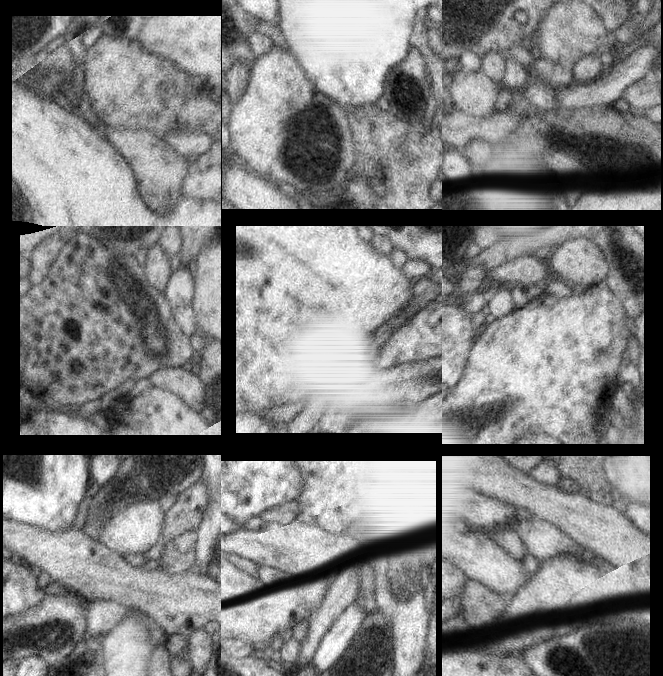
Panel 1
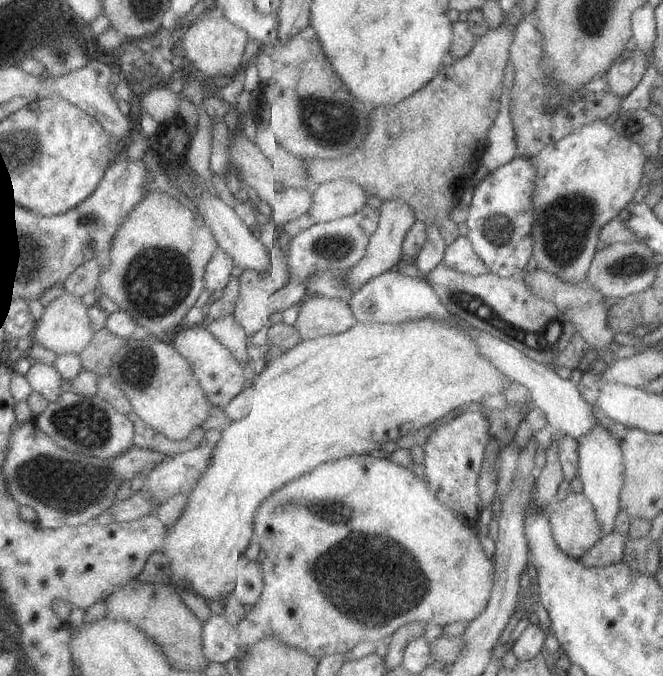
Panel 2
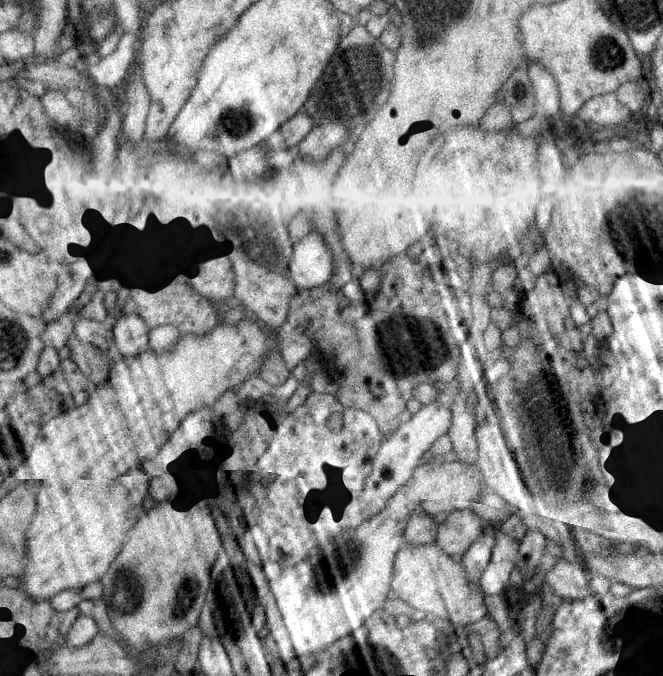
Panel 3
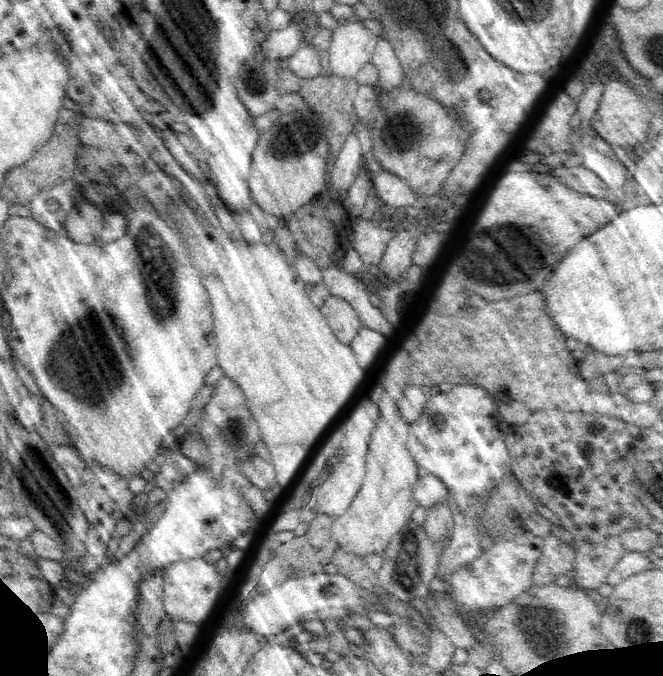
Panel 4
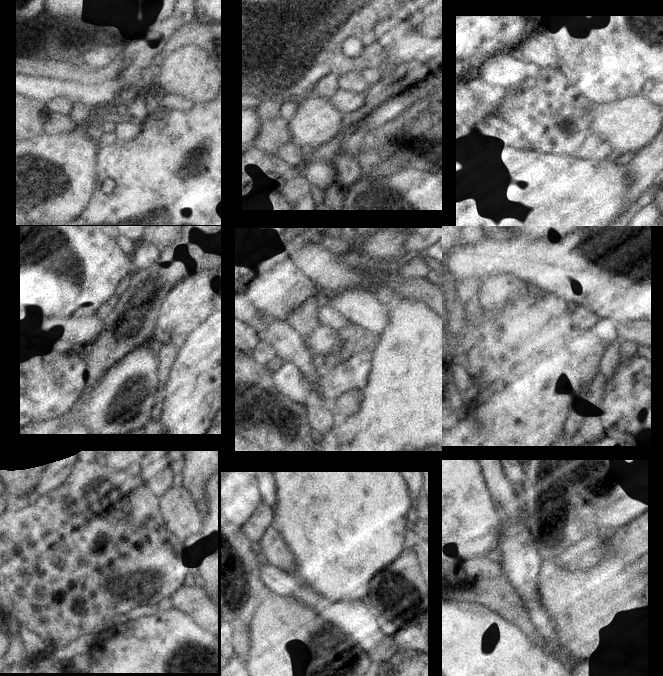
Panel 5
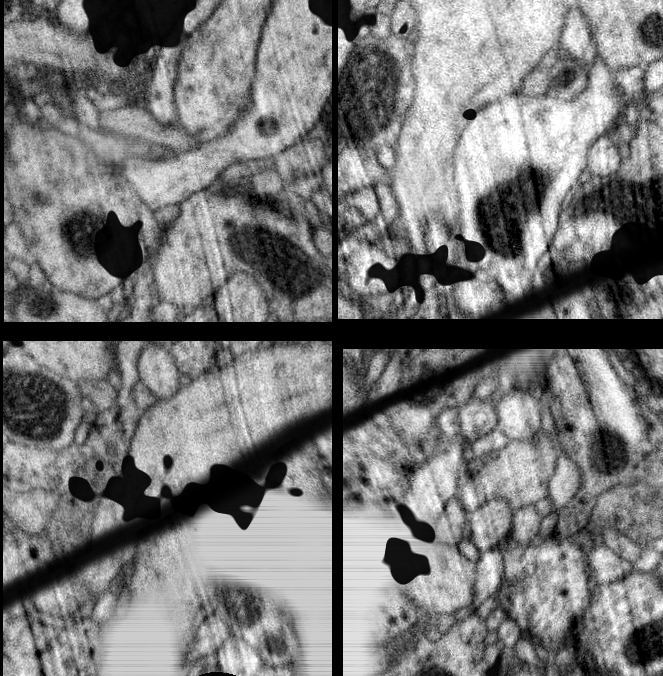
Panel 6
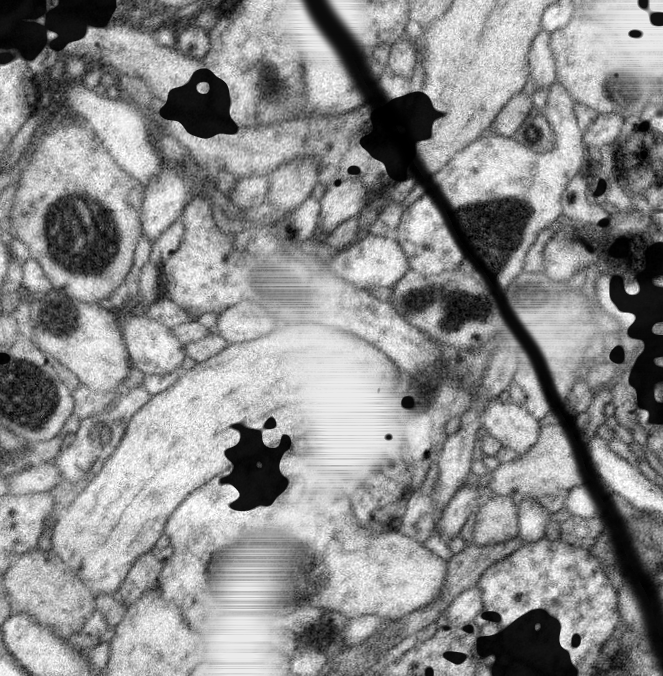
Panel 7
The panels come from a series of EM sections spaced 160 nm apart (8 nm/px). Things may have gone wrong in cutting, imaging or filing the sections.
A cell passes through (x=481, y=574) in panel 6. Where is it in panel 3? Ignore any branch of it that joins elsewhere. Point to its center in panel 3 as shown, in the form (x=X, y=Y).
(x=475, y=560)

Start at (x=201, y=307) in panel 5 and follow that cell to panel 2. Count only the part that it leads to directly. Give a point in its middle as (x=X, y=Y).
(x=574, y=522)

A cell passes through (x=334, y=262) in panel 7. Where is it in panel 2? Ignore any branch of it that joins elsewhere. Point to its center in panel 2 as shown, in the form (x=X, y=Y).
(x=459, y=255)

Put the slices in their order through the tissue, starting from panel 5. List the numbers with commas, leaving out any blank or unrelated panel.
5, 1, 4, 2, 7, 6, 3

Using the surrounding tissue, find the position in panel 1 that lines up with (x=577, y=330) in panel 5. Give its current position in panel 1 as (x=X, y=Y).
(x=361, y=266)

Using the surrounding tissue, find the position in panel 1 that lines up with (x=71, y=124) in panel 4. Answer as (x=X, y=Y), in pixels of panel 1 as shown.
(x=89, y=117)

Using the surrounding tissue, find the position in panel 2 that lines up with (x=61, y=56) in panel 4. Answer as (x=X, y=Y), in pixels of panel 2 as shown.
(x=62, y=593)

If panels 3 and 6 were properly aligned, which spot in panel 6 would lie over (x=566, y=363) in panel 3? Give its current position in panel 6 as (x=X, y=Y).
(x=574, y=305)

